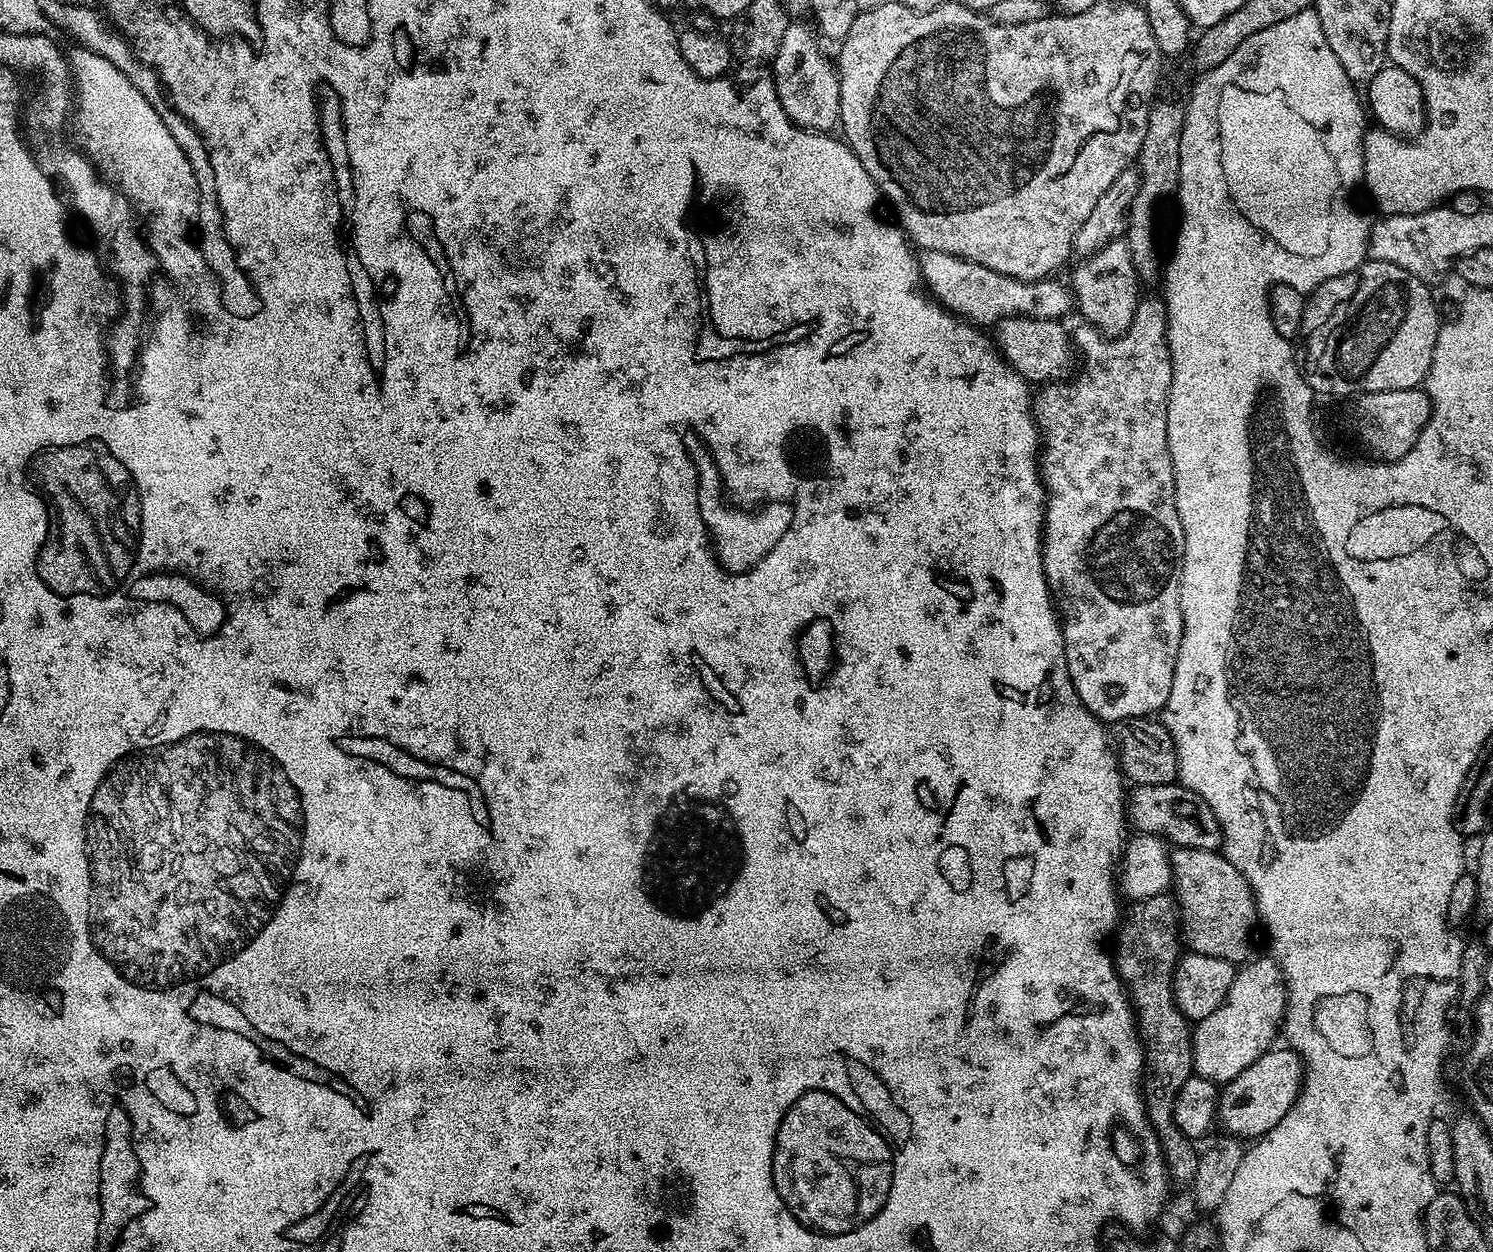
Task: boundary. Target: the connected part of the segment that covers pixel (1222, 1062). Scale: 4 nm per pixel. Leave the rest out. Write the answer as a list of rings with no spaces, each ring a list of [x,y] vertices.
[[[1271,955],[1258,956],[1249,959],[1237,971],[1224,1004],[1218,1006],[1218,1010],[1214,1010],[1210,1018],[1195,1021],[1192,1029],[1192,1066],[1195,1075],[1212,1080],[1218,1086],[1229,1084],[1234,1078],[1238,1078],[1238,1074],[1242,1074],[1246,1066],[1253,1064],[1263,1052],[1273,1047],[1284,1022],[1284,1011],[1288,1005],[1288,987],[1284,985],[1284,975]]]

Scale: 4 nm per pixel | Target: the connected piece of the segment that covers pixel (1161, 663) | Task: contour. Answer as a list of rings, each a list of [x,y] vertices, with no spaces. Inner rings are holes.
[[[1156,298],[1156,300],[1141,299],[1139,306],[1136,308],[1134,318],[1130,322],[1130,326],[1120,336],[1106,336],[1103,332],[1099,332],[1093,324],[1080,322],[1080,325],[1076,329],[1074,327],[1071,329],[1070,339],[1075,351],[1078,353],[1079,364],[1081,360],[1081,372],[1076,377],[1073,375],[1071,378],[1045,383],[1037,391],[1041,392],[1038,394],[1035,393],[1032,401],[1032,411],[1036,418],[1036,426],[1039,428],[1042,437],[1042,480],[1046,485],[1046,503],[1044,506],[1044,573],[1046,574],[1048,589],[1052,592],[1052,603],[1056,606],[1056,615],[1060,618],[1060,627],[1064,629],[1066,666],[1070,670],[1072,685],[1082,702],[1082,706],[1086,706],[1086,710],[1090,710],[1090,714],[1094,714],[1102,722],[1148,718],[1168,707],[1170,690],[1174,682],[1174,666],[1176,665],[1178,650],[1182,642],[1182,634],[1184,633],[1182,602],[1180,601],[1180,571],[1184,565],[1184,527],[1178,518],[1176,487],[1174,486],[1174,466],[1172,465],[1172,455],[1170,454],[1170,446],[1168,445],[1168,395],[1170,394],[1170,382],[1172,381],[1172,359],[1170,358],[1170,346],[1168,345],[1168,306],[1160,298]]]

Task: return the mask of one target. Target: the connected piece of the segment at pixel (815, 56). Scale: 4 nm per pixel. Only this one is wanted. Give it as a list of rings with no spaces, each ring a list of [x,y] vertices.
[[[808,22],[788,23],[786,35],[778,45],[778,54],[770,61],[770,75],[776,84],[776,101],[782,102],[782,110],[786,110],[786,114],[800,128],[807,128],[809,132],[831,133],[840,122],[840,74],[837,65],[833,61],[831,64],[827,54],[820,49],[822,40],[813,25],[804,23]]]

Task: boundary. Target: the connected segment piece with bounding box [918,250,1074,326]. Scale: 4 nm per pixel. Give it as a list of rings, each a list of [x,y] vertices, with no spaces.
[[[924,250],[918,256],[922,283],[929,293],[944,305],[948,311],[977,326],[994,326],[1007,316],[1033,316],[1043,320],[1060,320],[1074,308],[1074,293],[1067,283],[1059,284],[1056,278],[1043,280],[1019,280],[1006,274],[998,274],[998,270],[990,270],[978,262],[970,262],[958,258],[954,254],[946,254],[942,250]]]

